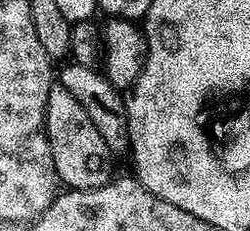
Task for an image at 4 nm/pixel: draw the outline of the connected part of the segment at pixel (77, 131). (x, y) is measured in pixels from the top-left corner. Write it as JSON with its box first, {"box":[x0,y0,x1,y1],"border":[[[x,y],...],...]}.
{"box":[44,81,114,191],"border":[[[58,81],[53,82],[50,97],[46,97],[44,130],[48,133],[56,178],[65,188],[85,191],[112,182],[114,156],[106,147],[106,143],[102,141],[96,126],[90,121],[86,109]]]}

